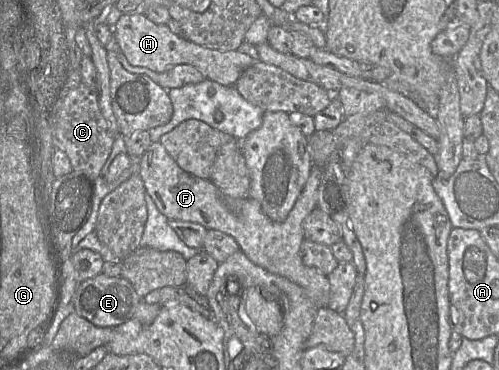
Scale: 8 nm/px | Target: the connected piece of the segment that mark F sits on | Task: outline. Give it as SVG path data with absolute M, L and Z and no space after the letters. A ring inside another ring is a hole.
M159 142L151 143L140 157L139 175L146 192L169 220L194 222L208 230L219 230L230 235L253 263L300 286L318 308L327 307L330 297L328 277L305 265L300 256L300 247L305 239L304 220L317 207L320 168L312 164L309 178L294 207L286 220L280 223L269 219L255 198L232 199L222 194L210 179L184 171Z

